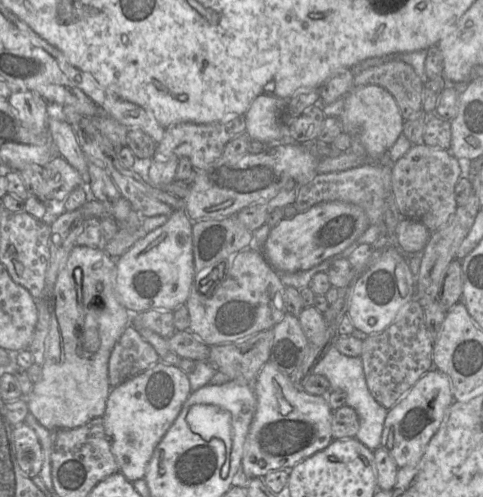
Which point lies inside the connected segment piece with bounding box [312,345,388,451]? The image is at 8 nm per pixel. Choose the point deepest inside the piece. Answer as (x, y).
(345, 373)

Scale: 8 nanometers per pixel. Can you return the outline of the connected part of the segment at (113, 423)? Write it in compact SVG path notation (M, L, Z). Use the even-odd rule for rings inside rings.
M161 361L111 389L102 419L119 471L127 480L144 479L155 447L179 415L191 392L188 374L178 366Z

